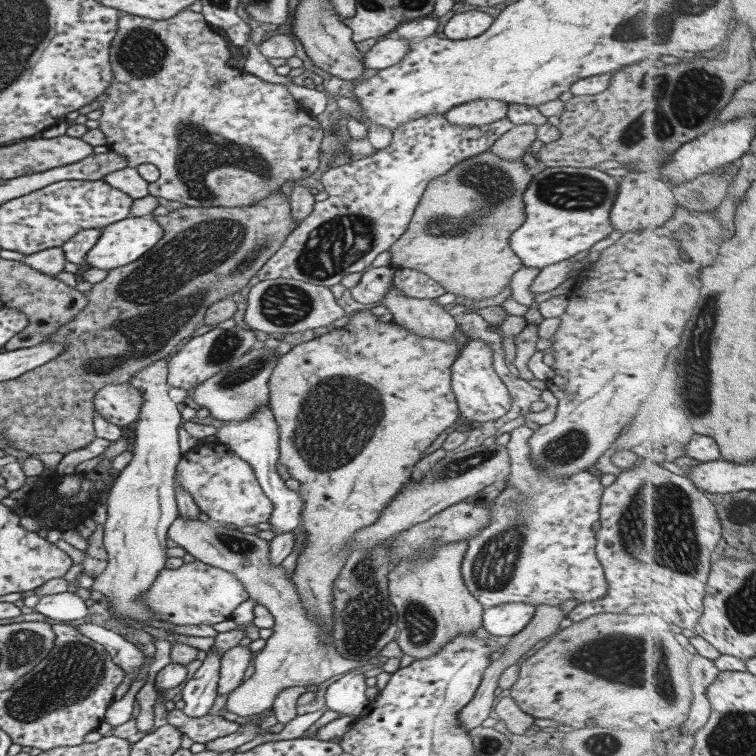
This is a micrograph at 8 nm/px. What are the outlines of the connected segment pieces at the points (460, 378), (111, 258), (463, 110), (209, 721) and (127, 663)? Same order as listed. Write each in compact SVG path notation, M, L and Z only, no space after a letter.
M475 338L475 340L468 340L467 344L458 351L458 355L452 362L450 366L450 389L453 391L457 403L457 412L459 412L459 416L453 422L453 428L455 424L462 422L469 422L474 426L487 420L495 420L509 410L511 402L509 391L506 389L504 382L495 375L493 368L491 368L491 356L489 344Z
M127 217L117 222L112 222L100 229L98 240L91 246L91 250L85 254L85 264L90 268L99 268L101 270L114 269L129 262L137 260L147 250L149 250L157 241L162 238L163 230L157 221L151 217Z
M469 100L449 107L444 117L457 126L479 126L505 117L507 105L501 100Z
M175 708L166 711L165 716L172 728L183 732L193 742L206 743L233 734L239 728L237 723L224 720L221 716L207 714L201 718L189 718Z
M83 623L73 627L77 627L77 631L85 637L103 645L113 664L119 666L125 676L129 674L131 680L134 681L139 674L139 668L145 666L146 659L139 647L125 641L116 633L93 623Z

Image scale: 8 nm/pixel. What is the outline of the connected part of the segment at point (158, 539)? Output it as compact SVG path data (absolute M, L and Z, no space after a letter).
M159 358L128 379L131 387L137 387L141 391L143 404L139 408L135 424L135 442L131 450L133 458L119 472L107 492L107 520L101 525L107 567L94 578L92 590L105 596L115 612L113 618L121 624L125 625L125 620L133 620L145 626L166 630L167 635L213 637L216 632L211 626L165 623L155 617L155 613L141 601L141 594L147 592L160 571L164 570L167 529L178 515L174 486L176 467L182 458L177 429L180 428L183 412L177 409L177 405L167 395L167 371L168 361Z

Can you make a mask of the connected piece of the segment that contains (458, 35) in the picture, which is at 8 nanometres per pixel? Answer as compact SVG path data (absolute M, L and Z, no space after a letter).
M471 10L455 14L443 26L443 36L449 40L465 40L485 33L493 23L493 11L485 12Z

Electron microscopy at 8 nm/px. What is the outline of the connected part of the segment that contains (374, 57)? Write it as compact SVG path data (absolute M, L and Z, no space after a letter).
M392 32L388 36L379 38L378 41L367 52L363 53L363 67L381 70L401 60L409 52L411 41L398 38Z

